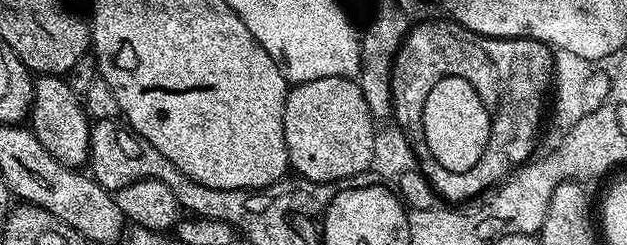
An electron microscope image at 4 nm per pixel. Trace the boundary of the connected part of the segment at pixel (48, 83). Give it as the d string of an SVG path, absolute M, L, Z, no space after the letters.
M40 75L34 80L35 98L31 101L29 126L37 141L41 141L45 149L49 149L58 163L79 169L88 162L91 153L92 124L80 92L75 92L67 81L58 75Z

